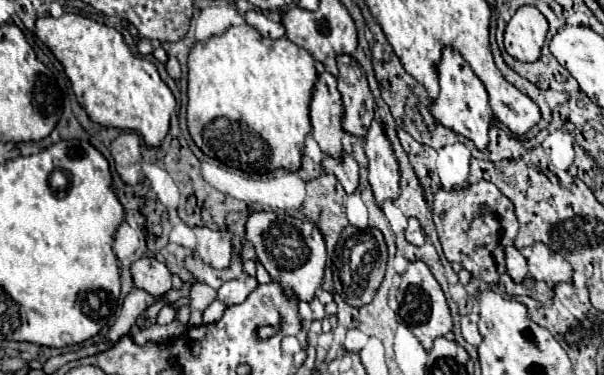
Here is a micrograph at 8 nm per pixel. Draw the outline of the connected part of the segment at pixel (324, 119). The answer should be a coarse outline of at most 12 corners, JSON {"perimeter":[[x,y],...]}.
{"perimeter":[[321,69],[311,97],[311,133],[343,155],[337,79]]}

